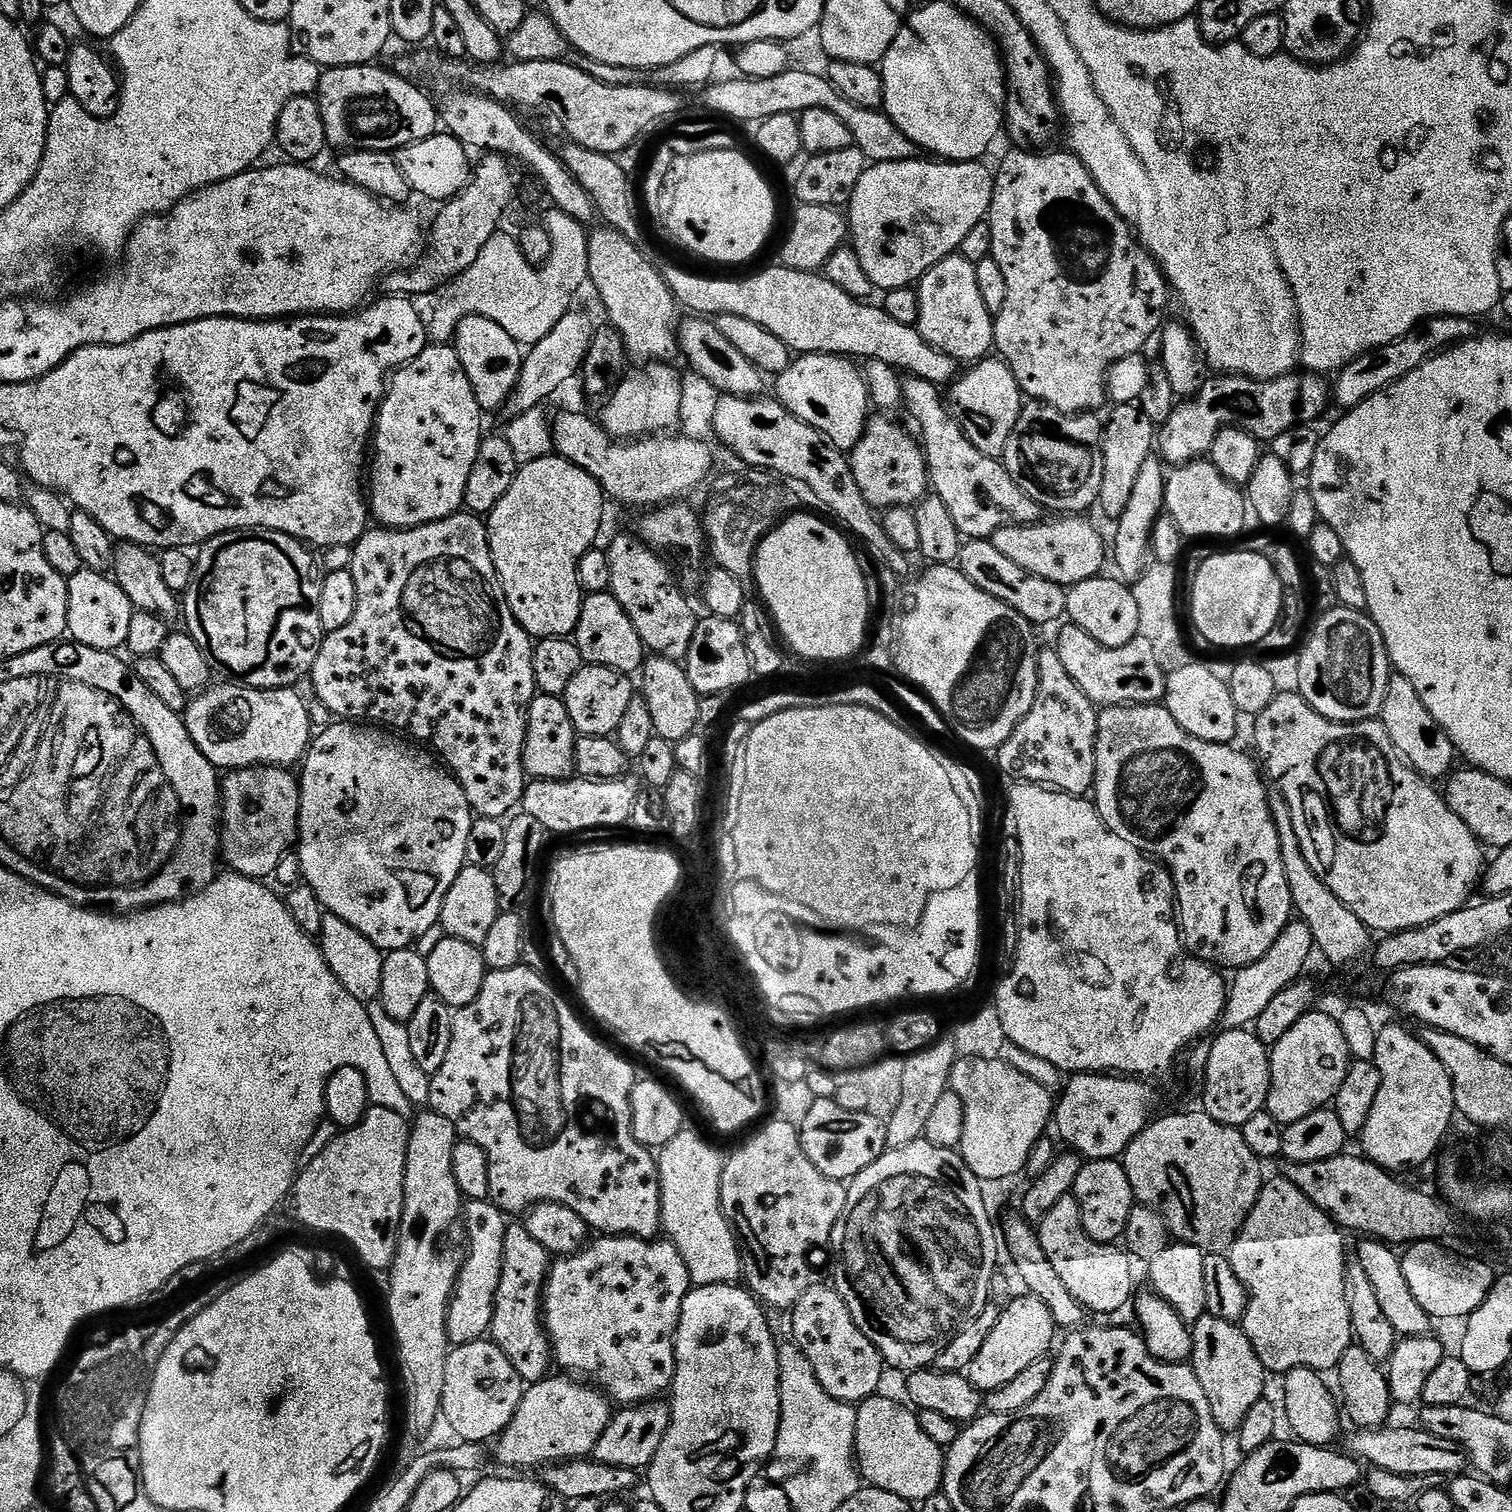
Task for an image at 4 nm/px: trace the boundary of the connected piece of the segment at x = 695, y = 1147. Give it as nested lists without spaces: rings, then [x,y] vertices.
[[[680,1131],[668,1145],[659,1149],[658,1152],[662,1232],[667,1239],[672,1241],[678,1254],[682,1254],[682,1262],[686,1262],[686,1270],[695,1287],[736,1284],[742,1276],[742,1244],[732,1225],[724,1216],[720,1201],[725,1157],[720,1156],[719,1150],[711,1148],[698,1133],[688,1131]]]

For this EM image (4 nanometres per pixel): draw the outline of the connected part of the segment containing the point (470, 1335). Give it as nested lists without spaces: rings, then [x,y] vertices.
[[[491,1199],[468,1200],[463,1205],[462,1225],[468,1231],[468,1257],[463,1257],[456,1289],[448,1304],[449,1345],[469,1344],[489,1335],[498,1282],[502,1278],[502,1246],[509,1223],[509,1217]]]

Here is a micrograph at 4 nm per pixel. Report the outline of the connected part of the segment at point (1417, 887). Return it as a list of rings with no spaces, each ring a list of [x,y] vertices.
[[[1281,691],[1274,698],[1274,702],[1270,702],[1270,706],[1266,706],[1266,710],[1262,710],[1262,714],[1255,717],[1256,748],[1260,751],[1259,759],[1262,761],[1263,771],[1276,779],[1275,787],[1286,798],[1290,814],[1294,814],[1294,830],[1298,830],[1298,842],[1302,842],[1302,854],[1306,854],[1306,862],[1310,862],[1314,874],[1318,874],[1318,878],[1322,878],[1322,882],[1326,882],[1326,886],[1330,886],[1330,890],[1338,898],[1342,898],[1342,902],[1346,902],[1346,906],[1350,906],[1350,910],[1354,910],[1354,914],[1358,914],[1361,922],[1373,933],[1391,934],[1421,928],[1446,914],[1454,914],[1469,903],[1473,899],[1472,891],[1478,888],[1486,871],[1486,859],[1484,860],[1486,849],[1470,830],[1470,826],[1466,826],[1466,822],[1462,822],[1462,818],[1458,818],[1454,810],[1450,810],[1443,795],[1437,789],[1435,792],[1432,789],[1435,787],[1412,767],[1412,763],[1402,755],[1398,746],[1390,742],[1390,734],[1386,734],[1386,726],[1382,721],[1377,718],[1343,724],[1318,714],[1307,704],[1299,691],[1291,691]]]

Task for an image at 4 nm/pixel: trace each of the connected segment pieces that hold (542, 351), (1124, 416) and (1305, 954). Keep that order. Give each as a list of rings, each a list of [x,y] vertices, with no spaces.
[[[571,310],[554,326],[550,334],[529,347],[524,357],[524,365],[520,367],[518,382],[504,403],[503,415],[513,418],[539,408],[544,404],[543,400],[550,399],[563,384],[570,383],[575,376],[577,379],[582,365],[588,359],[588,347],[592,341],[593,331],[583,311]]]
[[[1117,404],[1115,407],[1111,409],[1113,412],[1109,414],[1108,420],[1106,416],[1106,423],[1102,428],[1102,454],[1104,457],[1102,458],[1102,490],[1100,491],[1100,499],[1098,501],[1098,508],[1101,508],[1102,511],[1105,512],[1106,515],[1112,519],[1112,522],[1119,521],[1120,515],[1122,514],[1122,510],[1126,510],[1126,505],[1130,502],[1130,497],[1134,495],[1134,485],[1136,480],[1138,479],[1138,473],[1140,467],[1143,463],[1146,462],[1146,458],[1150,455],[1153,455],[1154,452],[1154,425],[1150,422],[1150,418],[1146,418],[1146,414],[1139,408],[1136,404]]]
[[[1299,918],[1293,919],[1284,927],[1282,934],[1278,934],[1274,946],[1270,946],[1270,950],[1266,950],[1266,954],[1258,958],[1258,962],[1254,962],[1249,968],[1235,969],[1233,976],[1236,977],[1230,980],[1228,1001],[1224,1003],[1223,1027],[1251,1029],[1262,1010],[1266,1010],[1266,1006],[1270,1006],[1270,1002],[1278,998],[1280,991],[1291,988],[1294,982],[1305,975],[1304,967],[1312,952],[1314,956],[1310,926],[1306,926]]]

